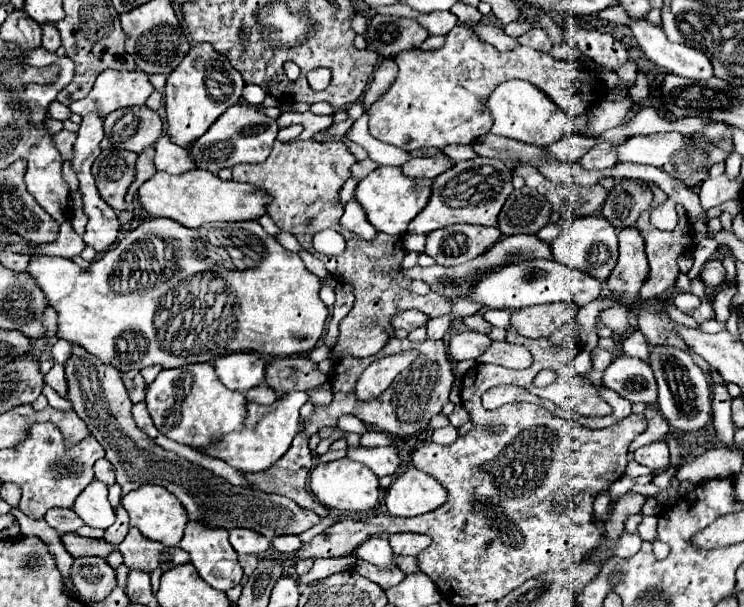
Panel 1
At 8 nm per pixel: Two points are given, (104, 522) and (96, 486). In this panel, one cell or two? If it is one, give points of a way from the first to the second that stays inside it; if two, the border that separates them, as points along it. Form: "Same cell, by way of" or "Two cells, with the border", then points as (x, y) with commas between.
Same cell, by way of (99, 504)

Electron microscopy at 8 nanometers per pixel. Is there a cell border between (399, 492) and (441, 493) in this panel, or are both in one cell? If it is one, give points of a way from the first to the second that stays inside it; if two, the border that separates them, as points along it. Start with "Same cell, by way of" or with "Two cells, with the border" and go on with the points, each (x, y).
Same cell, by way of (420, 497)

